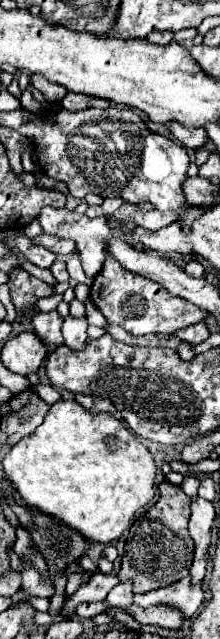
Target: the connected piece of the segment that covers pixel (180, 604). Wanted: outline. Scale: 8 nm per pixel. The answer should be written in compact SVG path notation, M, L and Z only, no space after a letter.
M190 578L178 580L172 586L166 588L158 588L154 592L146 592L146 594L136 594L134 596L134 604L148 608L148 606L170 606L176 608L184 618L192 618L198 610L198 606L202 604L204 594L200 584L198 586L190 586Z

